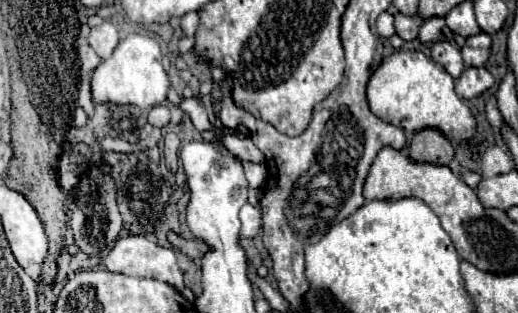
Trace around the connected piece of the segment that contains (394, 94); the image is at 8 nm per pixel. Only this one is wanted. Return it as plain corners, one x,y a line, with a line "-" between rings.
395,51
381,59
367,81
367,101
371,111
405,131
437,127
451,141
467,141
475,131
475,119
469,107
455,93
455,81
449,73
421,51

